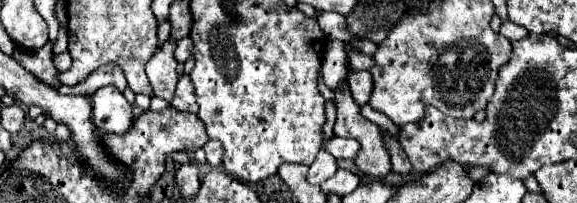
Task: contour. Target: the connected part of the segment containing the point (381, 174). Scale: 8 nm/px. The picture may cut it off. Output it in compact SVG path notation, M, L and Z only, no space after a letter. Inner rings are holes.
M343 82L339 88L335 88L333 94L335 94L335 102L337 102L335 136L355 138L355 140L359 140L359 144L361 144L361 150L359 150L359 154L357 154L357 158L355 158L355 166L357 166L357 170L363 174L363 176L361 176L361 182L383 180L383 178L391 172L391 156L389 156L389 152L387 152L387 146L385 146L385 140L383 140L381 128L361 116L359 106L357 106L355 100L351 98L349 84L347 84L347 82Z

